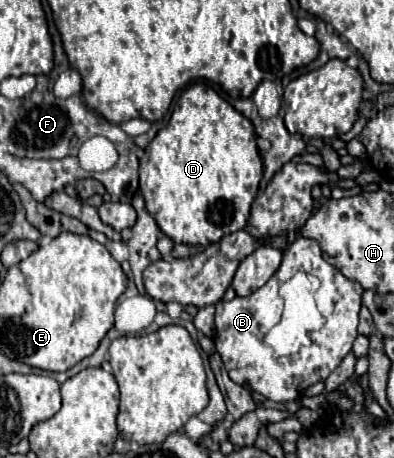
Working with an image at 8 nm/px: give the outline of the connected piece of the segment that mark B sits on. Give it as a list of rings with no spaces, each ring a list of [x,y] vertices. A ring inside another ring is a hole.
[[[299,237],[283,251],[283,263],[275,271],[275,275],[249,297],[235,297],[233,301],[219,301],[215,311],[215,349],[221,353],[225,369],[229,377],[245,387],[247,391],[257,391],[271,401],[297,401],[305,389],[319,379],[325,379],[343,357],[351,351],[351,345],[357,337],[359,323],[359,307],[361,307],[361,291],[357,285],[347,279],[335,265],[327,263],[321,255],[319,241]],[[305,271],[309,275],[319,277],[321,287],[313,293],[315,305],[323,315],[325,323],[321,329],[309,333],[311,345],[299,347],[295,355],[275,357],[275,349],[267,345],[267,329],[279,321],[279,295],[277,289],[291,273]]]

